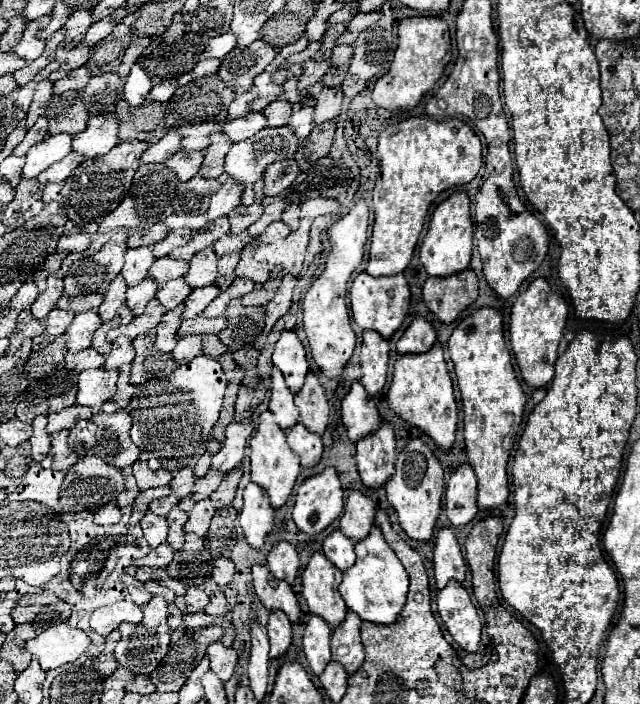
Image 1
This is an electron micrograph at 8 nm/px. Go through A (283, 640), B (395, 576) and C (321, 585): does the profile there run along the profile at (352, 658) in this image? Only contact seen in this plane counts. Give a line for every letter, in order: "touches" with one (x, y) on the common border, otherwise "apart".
A: apart
B: touches (355, 614)
C: touches (343, 620)

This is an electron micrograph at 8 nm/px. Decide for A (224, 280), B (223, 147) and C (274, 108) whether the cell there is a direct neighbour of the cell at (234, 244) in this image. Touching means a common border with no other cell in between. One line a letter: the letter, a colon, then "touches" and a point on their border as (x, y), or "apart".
A: touches (229, 254)
B: apart
C: apart

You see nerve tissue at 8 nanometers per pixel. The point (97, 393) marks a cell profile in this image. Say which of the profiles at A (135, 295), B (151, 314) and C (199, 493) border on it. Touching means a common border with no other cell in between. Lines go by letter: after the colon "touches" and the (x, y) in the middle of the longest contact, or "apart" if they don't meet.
A: apart
B: apart
C: apart

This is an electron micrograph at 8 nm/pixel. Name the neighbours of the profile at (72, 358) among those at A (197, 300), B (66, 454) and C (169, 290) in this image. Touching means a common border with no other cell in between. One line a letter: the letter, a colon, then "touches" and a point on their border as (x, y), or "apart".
A: apart
B: apart
C: apart

